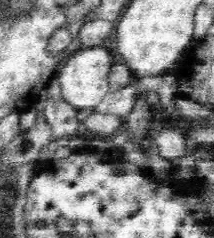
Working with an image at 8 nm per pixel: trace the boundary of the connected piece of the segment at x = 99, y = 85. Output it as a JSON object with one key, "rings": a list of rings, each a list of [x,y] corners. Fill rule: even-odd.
{"rings":[[[110,44],[88,46],[74,52],[64,60],[58,74],[58,84],[64,100],[76,110],[90,110],[96,106],[110,90],[107,79],[112,54]]]}

